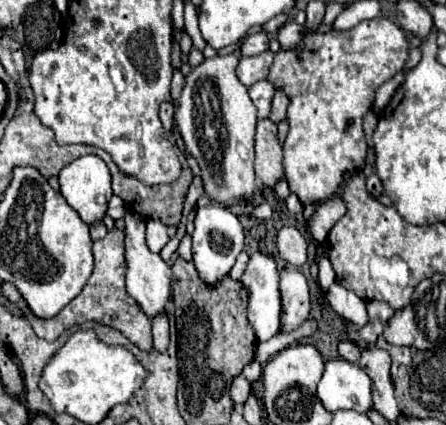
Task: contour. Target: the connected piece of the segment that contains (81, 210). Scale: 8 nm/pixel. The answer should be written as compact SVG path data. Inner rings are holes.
M82 156L78 160L74 160L72 164L68 164L62 172L60 172L60 192L66 198L66 202L76 210L76 214L86 222L98 222L104 218L106 214L106 206L108 200L112 198L112 178L108 172L108 166L104 164L102 158L98 156Z

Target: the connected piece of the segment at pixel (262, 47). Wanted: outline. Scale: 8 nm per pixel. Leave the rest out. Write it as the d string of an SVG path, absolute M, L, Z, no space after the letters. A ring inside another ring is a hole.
M264 32L252 34L252 36L248 36L244 40L244 44L242 44L240 50L242 50L244 56L258 56L258 54L262 54L262 52L268 50L268 36Z

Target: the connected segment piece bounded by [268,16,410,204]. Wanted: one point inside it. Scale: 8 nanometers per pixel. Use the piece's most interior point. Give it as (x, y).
(330, 78)

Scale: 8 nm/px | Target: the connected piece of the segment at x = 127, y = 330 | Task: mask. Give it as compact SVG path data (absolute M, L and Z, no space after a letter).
M118 228L108 230L108 234L102 240L94 242L94 272L86 284L86 288L66 306L62 308L62 312L50 320L38 318L32 314L32 310L28 308L26 300L20 296L20 292L16 290L14 284L10 282L2 282L2 290L4 294L22 310L22 314L26 316L26 320L32 324L34 332L52 342L56 340L64 330L70 330L74 324L84 324L84 322L100 322L104 320L104 324L118 328L128 340L132 340L138 348L142 350L152 350L152 336L150 336L150 318L142 312L142 308L138 306L138 302L126 292L124 288L124 274L126 274L126 260L124 260L124 232Z

